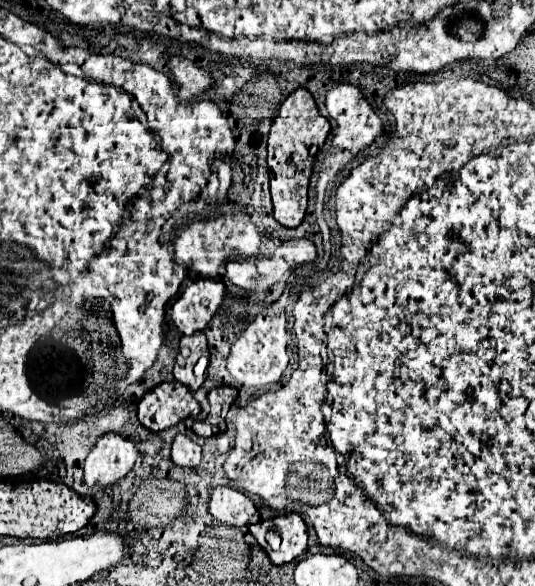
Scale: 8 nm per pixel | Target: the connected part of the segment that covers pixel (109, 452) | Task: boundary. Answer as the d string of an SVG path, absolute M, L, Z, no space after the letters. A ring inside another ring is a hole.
M104 434L96 446L90 450L84 462L84 482L86 486L108 488L124 478L132 468L140 452L134 444L120 434Z

